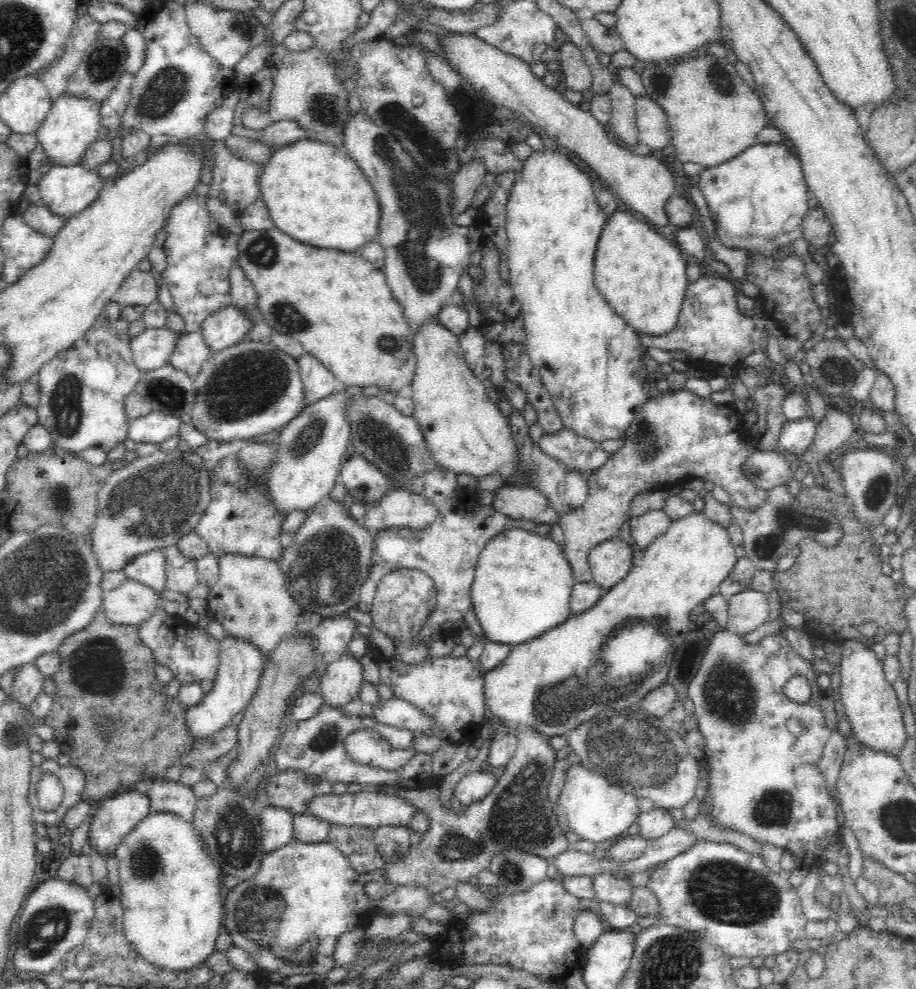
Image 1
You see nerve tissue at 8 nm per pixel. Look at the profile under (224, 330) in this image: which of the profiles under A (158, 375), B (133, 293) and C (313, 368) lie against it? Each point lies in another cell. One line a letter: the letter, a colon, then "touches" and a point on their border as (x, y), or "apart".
A: apart
B: apart
C: apart

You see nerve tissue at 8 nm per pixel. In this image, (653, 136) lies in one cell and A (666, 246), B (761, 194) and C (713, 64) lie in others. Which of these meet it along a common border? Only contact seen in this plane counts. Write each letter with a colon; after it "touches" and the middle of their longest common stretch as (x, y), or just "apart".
A: apart
B: apart
C: touches (664, 112)

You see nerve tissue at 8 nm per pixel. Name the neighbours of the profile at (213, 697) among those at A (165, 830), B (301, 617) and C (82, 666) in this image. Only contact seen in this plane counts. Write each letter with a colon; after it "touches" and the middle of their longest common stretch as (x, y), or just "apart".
A: apart
B: touches (249, 640)
C: touches (187, 725)

